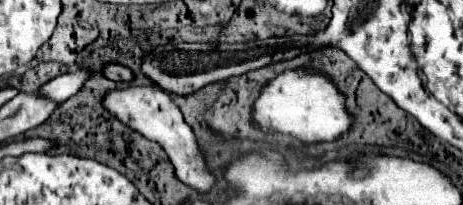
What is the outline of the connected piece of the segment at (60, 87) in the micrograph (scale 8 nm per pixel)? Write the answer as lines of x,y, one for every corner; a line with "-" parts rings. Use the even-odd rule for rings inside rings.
75,70
75,72
69,72
69,74
61,74
49,82
45,82
37,94
39,96
51,96
51,100
67,100
71,98
73,94
77,94
77,90
83,86
83,82
87,80
87,72
85,70

